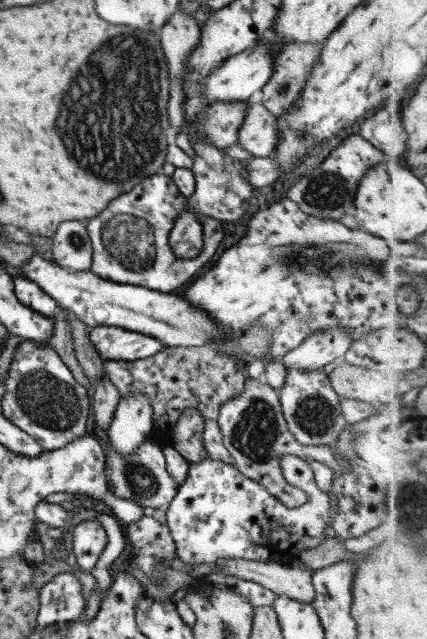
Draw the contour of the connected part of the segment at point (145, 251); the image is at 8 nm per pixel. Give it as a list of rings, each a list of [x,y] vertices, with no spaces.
[[[160,171],[141,179],[128,193],[112,199],[104,211],[88,221],[86,231],[92,250],[89,270],[104,281],[140,286],[166,294],[188,286],[192,277],[212,261],[224,237],[224,227],[219,219],[199,214],[197,220],[203,233],[202,247],[196,257],[178,258],[170,249],[168,234],[184,208],[186,196],[178,191],[171,177]]]

